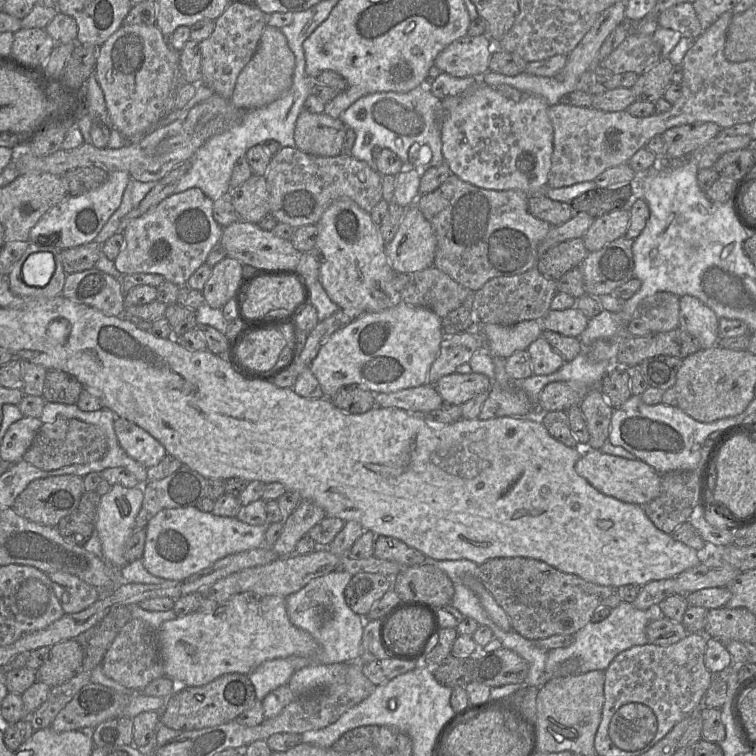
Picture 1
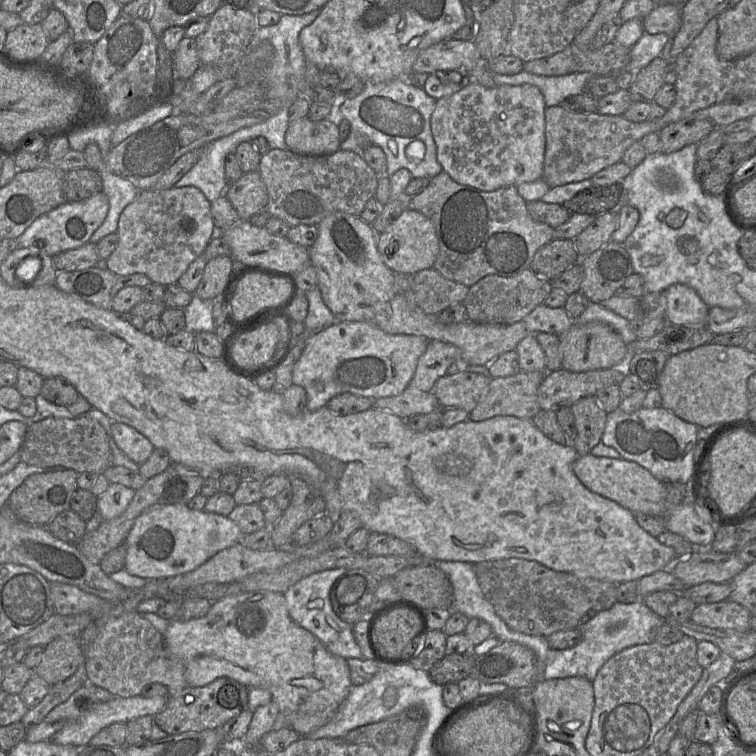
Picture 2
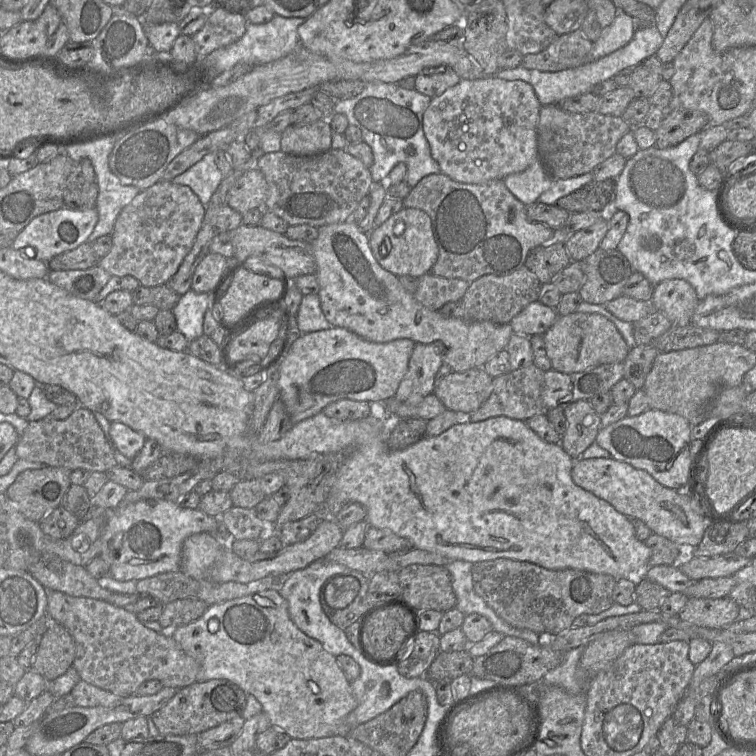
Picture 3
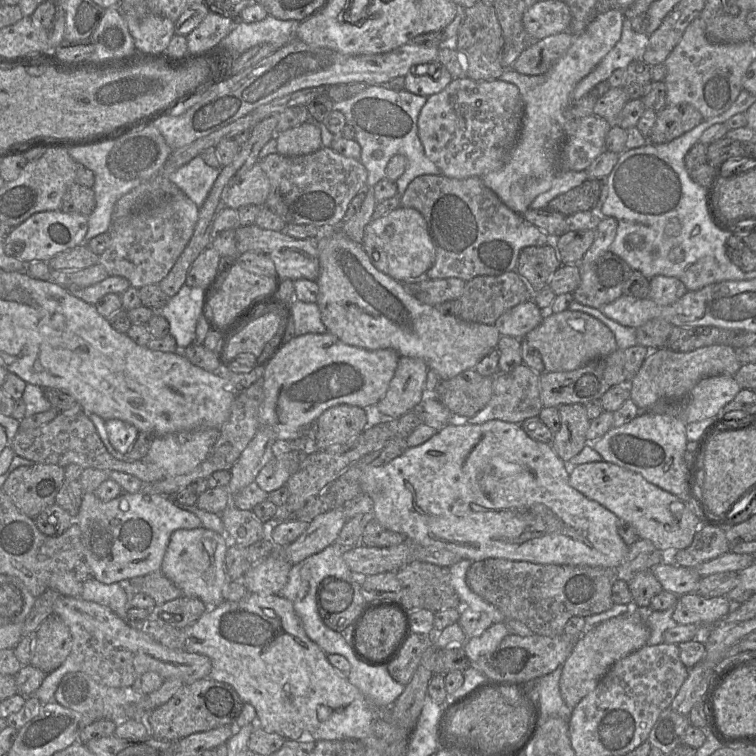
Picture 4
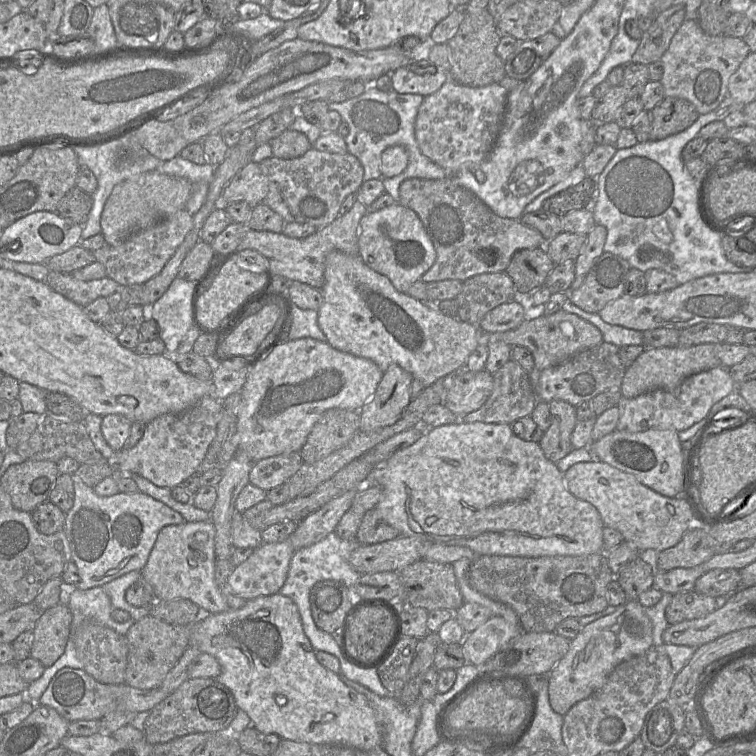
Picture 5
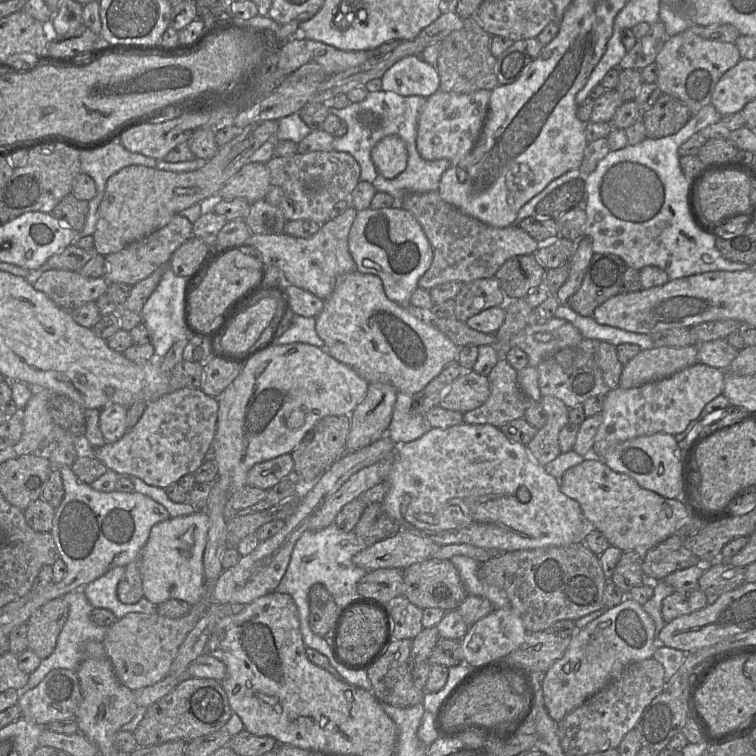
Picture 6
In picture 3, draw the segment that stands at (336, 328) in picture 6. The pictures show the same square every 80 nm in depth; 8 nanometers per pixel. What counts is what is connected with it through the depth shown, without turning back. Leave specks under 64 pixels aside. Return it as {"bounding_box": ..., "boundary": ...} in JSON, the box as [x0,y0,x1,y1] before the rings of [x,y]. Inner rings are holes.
{"bounding_box":[312,220,513,372],"boundary":[[[348,220],[318,228],[318,236],[312,246],[321,310],[333,327],[344,328],[375,343],[387,343],[397,339],[409,339],[416,344],[440,342],[446,348],[443,363],[448,365],[452,372],[464,372],[472,368],[483,367],[491,357],[505,350],[513,335],[509,323],[495,324],[490,321],[448,318],[422,306],[412,294],[403,288],[397,276],[379,265],[372,254],[368,233],[362,231],[353,221]]]}

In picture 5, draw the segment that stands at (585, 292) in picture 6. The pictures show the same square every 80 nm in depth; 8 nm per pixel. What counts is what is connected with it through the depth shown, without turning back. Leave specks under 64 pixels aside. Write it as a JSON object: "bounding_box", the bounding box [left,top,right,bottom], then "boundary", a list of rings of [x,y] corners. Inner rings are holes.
{"bounding_box":[568,252,630,313],"boundary":[[[609,252],[595,259],[579,288],[568,291],[569,301],[588,313],[598,313],[621,297],[630,266]]]}

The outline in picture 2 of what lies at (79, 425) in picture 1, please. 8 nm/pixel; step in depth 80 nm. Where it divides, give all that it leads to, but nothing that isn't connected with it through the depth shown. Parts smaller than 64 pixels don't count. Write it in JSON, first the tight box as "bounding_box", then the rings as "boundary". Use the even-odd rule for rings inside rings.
{"bounding_box":[19,418,113,474],"boundary":[[[45,418],[27,425],[19,449],[20,461],[38,467],[62,466],[78,473],[96,474],[103,474],[113,465],[108,435],[103,426],[92,418]]]}

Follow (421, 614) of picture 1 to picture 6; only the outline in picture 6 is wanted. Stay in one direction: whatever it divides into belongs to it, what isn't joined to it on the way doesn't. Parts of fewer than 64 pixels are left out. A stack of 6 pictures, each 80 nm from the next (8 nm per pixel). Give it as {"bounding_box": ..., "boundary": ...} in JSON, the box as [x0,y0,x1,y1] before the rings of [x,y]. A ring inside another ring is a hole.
{"bounding_box":[336,607,388,662],"boundary":[[[353,607],[346,613],[336,638],[338,653],[348,662],[369,662],[380,651],[388,632],[388,617],[382,610]]]}

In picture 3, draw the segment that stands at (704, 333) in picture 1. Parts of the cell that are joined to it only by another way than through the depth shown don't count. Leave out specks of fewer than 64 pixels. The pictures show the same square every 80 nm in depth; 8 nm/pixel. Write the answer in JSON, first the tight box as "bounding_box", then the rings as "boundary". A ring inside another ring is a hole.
{"bounding_box":[651,279,699,325],"boundary":[[[667,279],[653,287],[651,306],[662,312],[673,325],[689,324],[699,301],[689,282],[683,279]]]}

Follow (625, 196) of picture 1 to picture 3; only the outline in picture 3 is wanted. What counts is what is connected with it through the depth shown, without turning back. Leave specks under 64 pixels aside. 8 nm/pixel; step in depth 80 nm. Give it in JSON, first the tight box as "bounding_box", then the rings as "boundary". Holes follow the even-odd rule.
{"bounding_box":[556,179,616,215],"boundary":[[[615,179],[591,181],[576,191],[560,198],[556,206],[570,214],[584,212],[605,213],[610,215],[614,210],[616,197]]]}

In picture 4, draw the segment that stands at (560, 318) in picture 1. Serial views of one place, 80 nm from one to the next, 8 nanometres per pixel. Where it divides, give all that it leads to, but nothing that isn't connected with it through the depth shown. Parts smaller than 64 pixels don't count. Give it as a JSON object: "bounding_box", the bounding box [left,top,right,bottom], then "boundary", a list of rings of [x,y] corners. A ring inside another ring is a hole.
{"bounding_box":[494,300,543,339],"boundary":[[[529,300],[505,312],[495,321],[494,326],[501,336],[523,339],[543,318],[543,311],[533,300]]]}

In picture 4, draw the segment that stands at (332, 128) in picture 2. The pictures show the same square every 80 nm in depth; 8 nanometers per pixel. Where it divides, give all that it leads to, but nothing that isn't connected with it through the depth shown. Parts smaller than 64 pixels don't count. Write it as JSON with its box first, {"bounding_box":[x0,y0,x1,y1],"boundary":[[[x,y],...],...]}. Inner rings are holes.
{"bounding_box":[276,120,323,156],"boundary":[[[313,120],[276,134],[277,152],[283,156],[304,156],[323,147],[321,130]]]}

